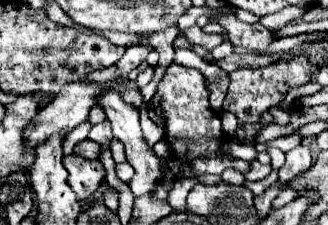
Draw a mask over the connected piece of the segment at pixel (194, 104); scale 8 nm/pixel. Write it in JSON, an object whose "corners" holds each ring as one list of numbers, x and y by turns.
{"corners":[[172,63,164,73,156,95,162,99,162,111,166,115,166,139,174,155,182,161,182,177,194,177,192,161,198,157,222,159,220,117,208,105,208,91,204,87,204,77,200,71]]}

